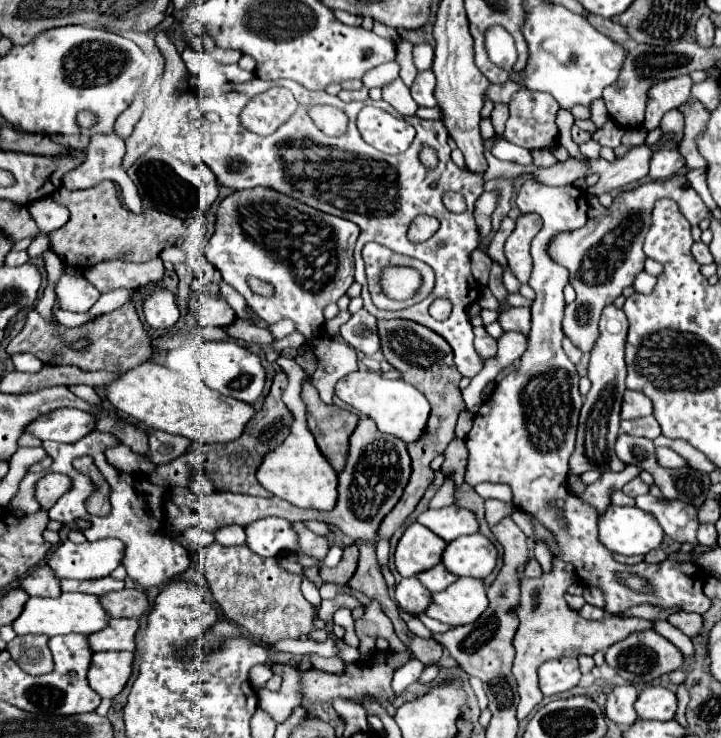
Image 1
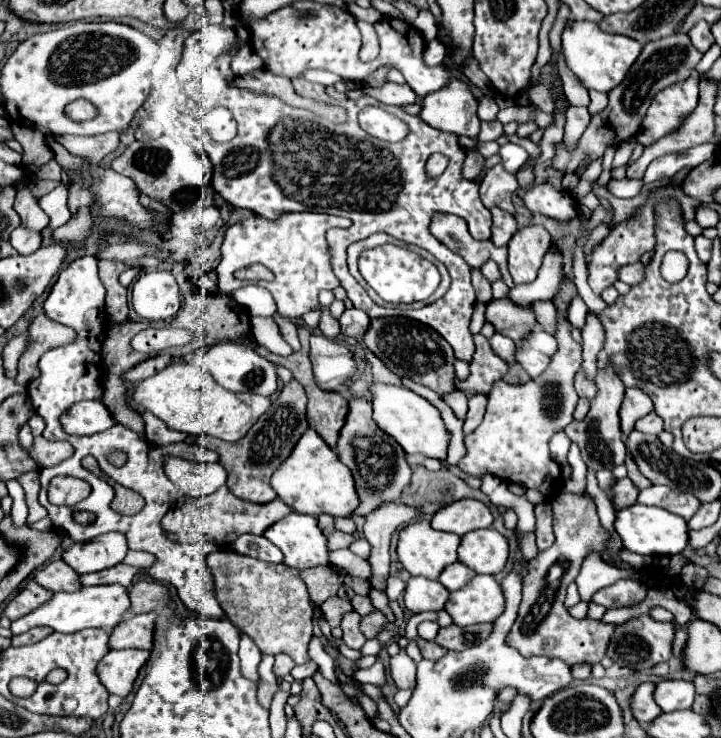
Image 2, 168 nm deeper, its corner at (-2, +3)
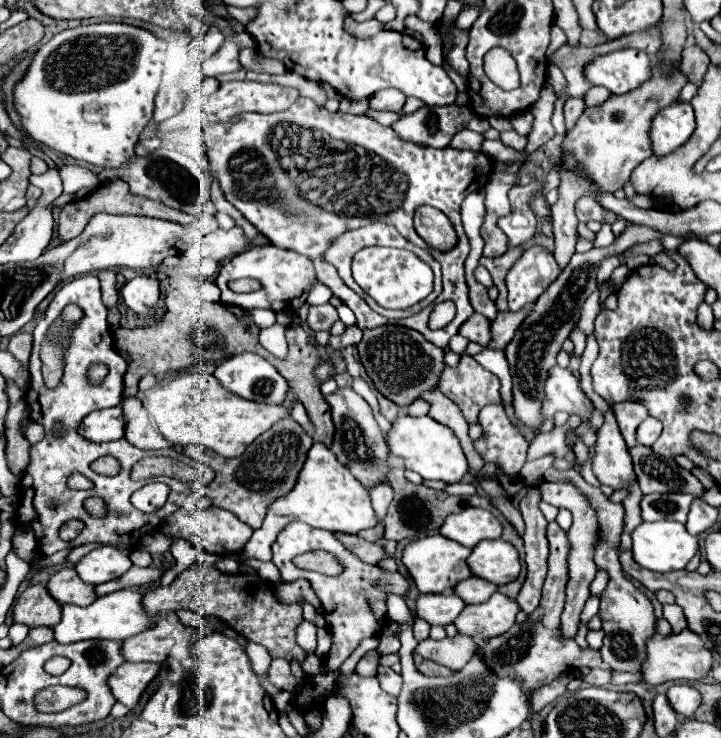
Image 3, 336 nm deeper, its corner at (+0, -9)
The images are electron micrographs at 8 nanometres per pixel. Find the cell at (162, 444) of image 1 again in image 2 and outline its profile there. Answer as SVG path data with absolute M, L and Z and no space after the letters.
M143 412L143 420L145 420L145 436L151 444L171 444L183 442L187 438L187 434L173 432L171 428L167 428L167 424L157 416L153 416L151 412Z

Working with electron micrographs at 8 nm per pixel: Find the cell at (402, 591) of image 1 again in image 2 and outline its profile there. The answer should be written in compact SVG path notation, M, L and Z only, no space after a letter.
M421 576L411 578L405 588L405 606L411 612L425 612L425 610L443 610L449 600L449 590L441 582L425 580Z

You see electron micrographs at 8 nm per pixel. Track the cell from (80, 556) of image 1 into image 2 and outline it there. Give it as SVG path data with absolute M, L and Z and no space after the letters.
M109 532L93 540L73 544L69 550L63 552L63 560L77 574L89 574L89 572L99 572L123 562L127 550L129 548L127 548L125 536L117 532Z

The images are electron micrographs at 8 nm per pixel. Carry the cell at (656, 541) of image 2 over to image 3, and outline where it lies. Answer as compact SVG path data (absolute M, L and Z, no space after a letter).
M659 520L659 522L641 522L633 532L633 560L641 564L643 568L655 570L655 572L671 572L671 570L683 570L687 562L695 556L699 548L699 538L691 536L683 524Z

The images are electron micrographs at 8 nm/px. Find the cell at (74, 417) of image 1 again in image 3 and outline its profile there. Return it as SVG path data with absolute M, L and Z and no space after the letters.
M115 406L87 414L81 420L79 434L91 442L111 442L123 438L123 428L125 428L125 420L121 406Z

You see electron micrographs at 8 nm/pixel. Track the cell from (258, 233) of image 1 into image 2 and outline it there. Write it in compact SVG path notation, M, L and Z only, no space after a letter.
M295 212L295 214L283 214L279 220L267 220L261 216L247 218L235 226L231 226L225 234L225 240L221 244L221 262L217 266L217 280L221 292L233 292L235 286L245 286L243 280L237 280L233 272L243 266L251 264L263 264L273 274L273 282L261 282L263 288L267 288L277 304L277 312L285 318L301 318L305 312L319 308L317 294L319 290L333 290L339 286L339 280L335 278L331 264L329 264L329 252L327 252L327 240L325 232L329 228L349 228L351 220L333 216L335 222L327 222L329 214L315 214L315 212Z

